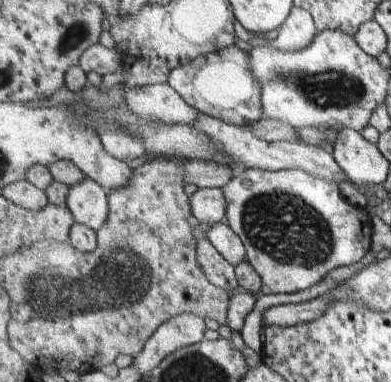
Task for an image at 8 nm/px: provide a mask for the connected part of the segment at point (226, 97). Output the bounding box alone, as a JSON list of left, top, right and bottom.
[168,44,263,126]

